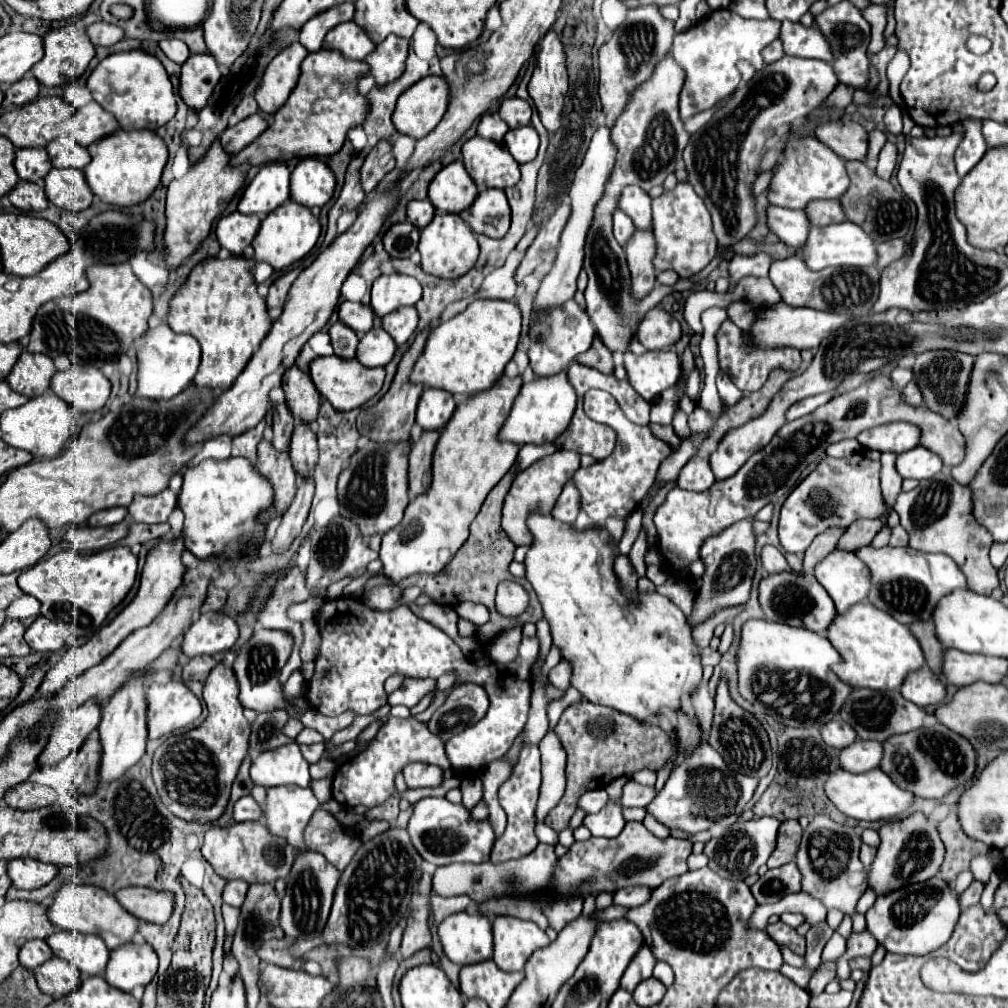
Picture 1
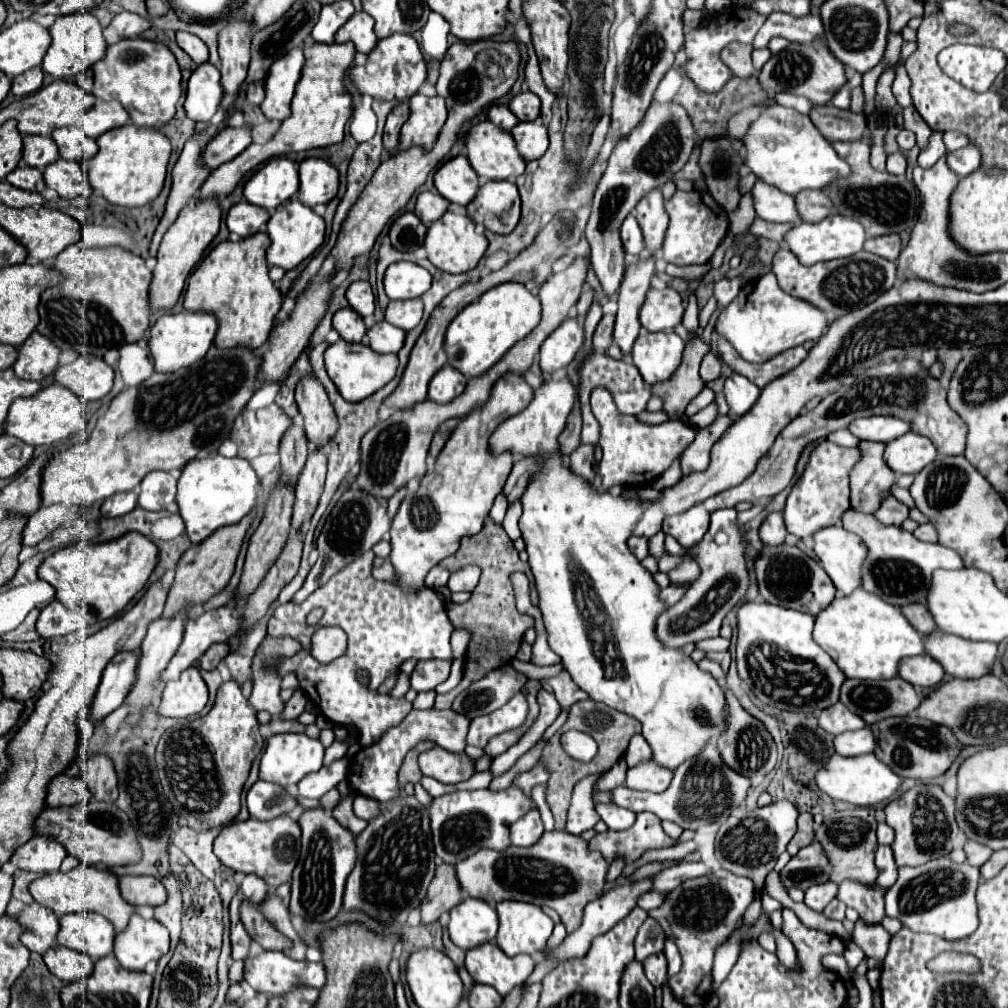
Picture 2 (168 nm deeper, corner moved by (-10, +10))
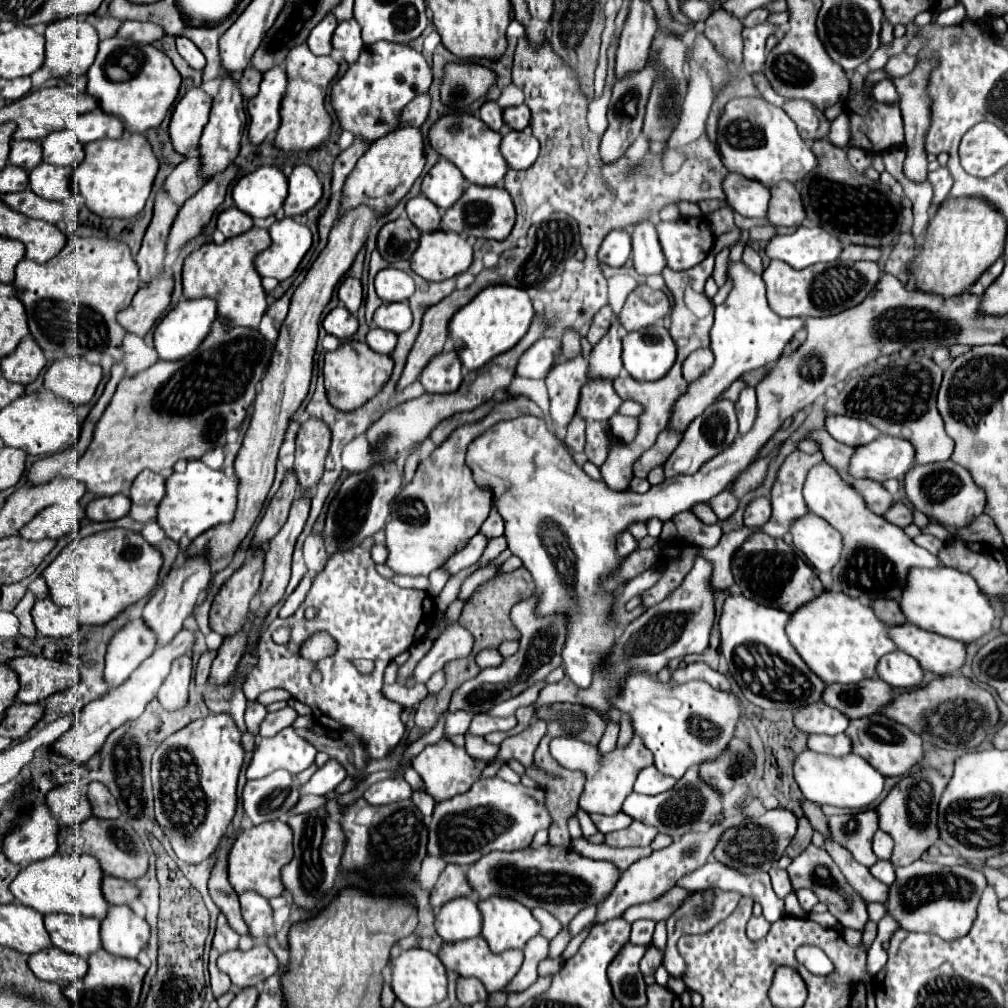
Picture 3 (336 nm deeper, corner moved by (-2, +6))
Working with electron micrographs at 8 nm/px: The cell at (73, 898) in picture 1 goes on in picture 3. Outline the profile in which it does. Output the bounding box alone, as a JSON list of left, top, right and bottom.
[9,854,107,918]

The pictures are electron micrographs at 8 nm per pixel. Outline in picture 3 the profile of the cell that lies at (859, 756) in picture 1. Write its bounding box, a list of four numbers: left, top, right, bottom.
[807,734,851,756]

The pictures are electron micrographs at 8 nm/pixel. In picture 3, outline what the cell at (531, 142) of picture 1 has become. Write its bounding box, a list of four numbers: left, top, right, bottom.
[501,130,539,170]

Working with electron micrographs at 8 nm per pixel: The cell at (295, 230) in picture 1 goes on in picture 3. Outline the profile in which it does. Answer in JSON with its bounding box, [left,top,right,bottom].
[255,218,313,280]

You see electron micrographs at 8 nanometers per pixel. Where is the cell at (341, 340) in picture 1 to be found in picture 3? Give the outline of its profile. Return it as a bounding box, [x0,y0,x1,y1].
[323,306,357,340]

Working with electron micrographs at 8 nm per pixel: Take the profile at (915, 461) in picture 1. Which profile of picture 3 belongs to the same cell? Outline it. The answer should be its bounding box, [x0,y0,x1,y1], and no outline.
[849,434,915,482]

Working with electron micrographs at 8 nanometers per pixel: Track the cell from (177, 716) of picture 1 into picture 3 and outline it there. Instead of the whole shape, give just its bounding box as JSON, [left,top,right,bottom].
[159,656,191,710]

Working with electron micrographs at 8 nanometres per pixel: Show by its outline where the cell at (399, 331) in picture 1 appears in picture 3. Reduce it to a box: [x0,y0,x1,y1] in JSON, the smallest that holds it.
[373,302,413,334]

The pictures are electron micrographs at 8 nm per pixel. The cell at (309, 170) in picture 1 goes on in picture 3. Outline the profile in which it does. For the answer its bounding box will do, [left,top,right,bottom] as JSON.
[283,166,323,216]

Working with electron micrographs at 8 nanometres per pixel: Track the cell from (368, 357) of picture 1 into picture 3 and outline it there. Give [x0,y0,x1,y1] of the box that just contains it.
[367,328,397,354]

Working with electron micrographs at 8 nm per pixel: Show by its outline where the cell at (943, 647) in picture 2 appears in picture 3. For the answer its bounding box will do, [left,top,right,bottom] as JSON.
[889,624,965,676]

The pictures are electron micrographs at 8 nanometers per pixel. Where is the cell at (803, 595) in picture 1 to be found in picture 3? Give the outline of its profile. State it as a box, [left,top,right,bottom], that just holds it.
[731,532,825,614]

